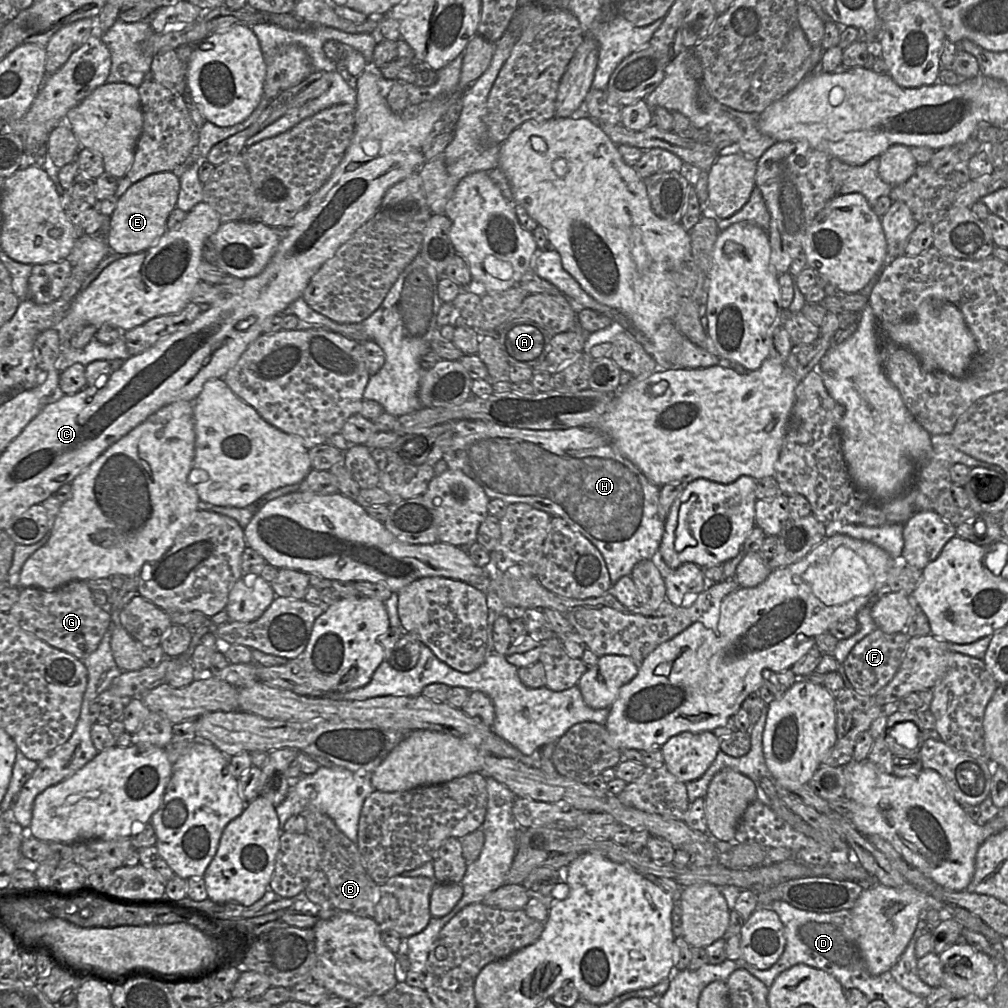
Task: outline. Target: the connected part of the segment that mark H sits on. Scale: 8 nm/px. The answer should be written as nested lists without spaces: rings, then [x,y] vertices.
[[[459,420],[442,459],[448,469],[460,470],[479,484],[489,499],[501,499],[507,505],[525,503],[562,518],[601,552],[612,584],[622,576],[630,576],[637,562],[652,559],[658,552],[667,517],[659,504],[661,486],[650,482],[599,430],[591,427],[530,430],[482,420]]]

